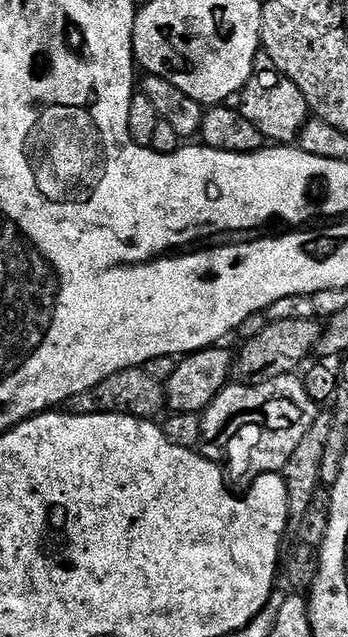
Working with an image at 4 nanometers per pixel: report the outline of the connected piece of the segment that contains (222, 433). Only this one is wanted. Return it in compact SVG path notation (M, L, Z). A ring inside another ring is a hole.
M296 375L257 385L229 383L201 416L204 457L220 466L229 478L280 473L294 455L294 447L302 443L302 435L316 422L316 409L317 402L306 395L304 382Z

